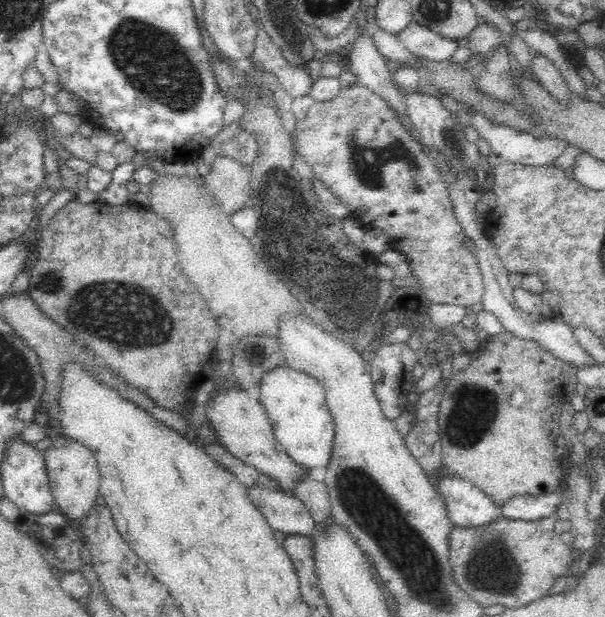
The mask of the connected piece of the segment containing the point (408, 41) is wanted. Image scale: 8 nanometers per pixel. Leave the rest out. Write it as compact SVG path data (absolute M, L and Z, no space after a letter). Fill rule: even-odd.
M415 21L398 32L397 37L413 55L427 61L449 61L457 48L456 41L443 38L440 34Z

